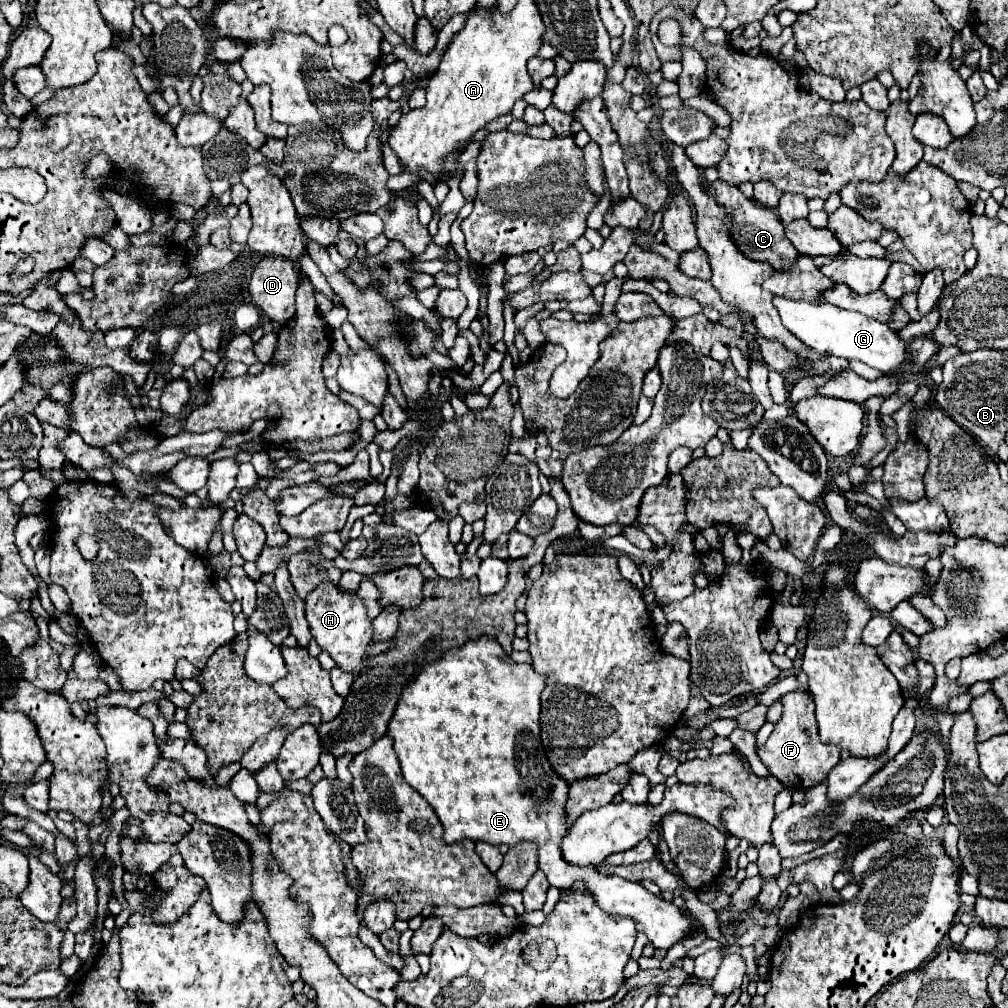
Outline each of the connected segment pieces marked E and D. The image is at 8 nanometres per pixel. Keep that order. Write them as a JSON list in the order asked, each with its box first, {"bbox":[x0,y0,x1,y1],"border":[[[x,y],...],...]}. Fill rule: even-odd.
[{"bbox":[388,636,698,950],"border":[[[488,636],[468,640],[460,648],[444,652],[436,662],[426,666],[408,688],[400,694],[400,702],[394,716],[388,722],[388,732],[394,740],[404,780],[434,808],[442,826],[444,840],[448,844],[460,840],[484,840],[492,846],[516,846],[516,842],[538,842],[538,866],[546,874],[548,882],[560,890],[570,888],[574,880],[584,880],[594,900],[602,910],[618,916],[630,916],[636,922],[638,932],[644,932],[654,948],[670,950],[674,944],[692,936],[698,924],[682,914],[674,902],[648,892],[644,886],[622,880],[620,876],[602,876],[596,866],[578,868],[564,862],[560,854],[560,838],[566,834],[564,798],[568,798],[568,782],[552,774],[552,766],[544,754],[540,740],[540,692],[546,686],[546,676],[536,674],[530,664],[516,664],[496,642]]]},{"bbox":[250,256,298,324],"border":[[[268,256],[254,268],[250,282],[252,304],[264,310],[272,322],[288,324],[296,314],[298,272],[294,262],[280,256]]]}]

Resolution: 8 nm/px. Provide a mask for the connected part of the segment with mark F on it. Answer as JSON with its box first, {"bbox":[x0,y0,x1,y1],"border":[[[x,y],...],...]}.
{"bbox":[758,688,840,790],"border":[[[796,688],[794,692],[780,698],[784,712],[778,720],[770,738],[758,748],[758,756],[772,776],[780,778],[790,790],[808,790],[808,786],[816,786],[816,782],[826,780],[828,770],[840,762],[840,748],[822,744],[818,738],[818,724],[814,716],[814,702],[804,688]]]}

